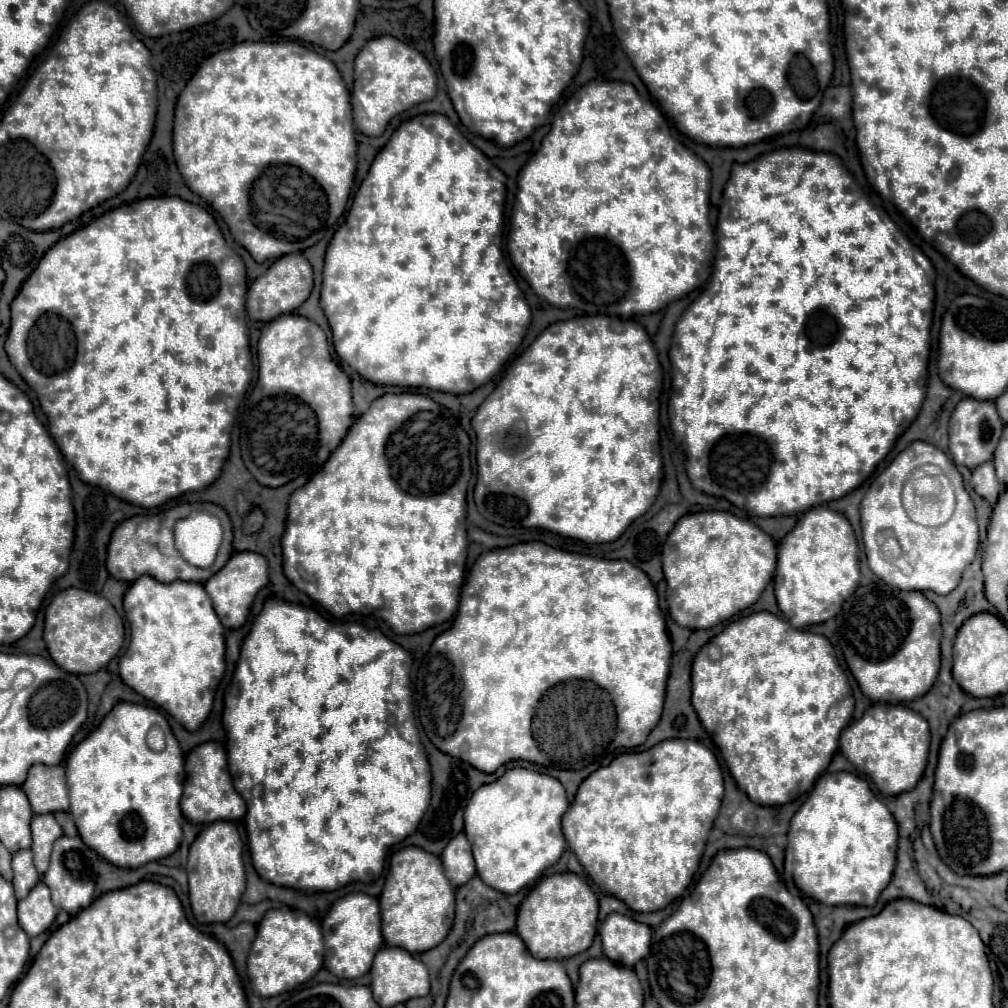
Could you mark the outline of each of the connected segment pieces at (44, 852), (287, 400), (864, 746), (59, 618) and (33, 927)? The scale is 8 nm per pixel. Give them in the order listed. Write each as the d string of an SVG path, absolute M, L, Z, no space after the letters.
M51 813L33 815L31 835L33 835L31 851L33 851L35 867L37 867L39 873L45 873L47 865L49 865L49 855L51 855L53 841L63 835L63 829L61 829L61 825L55 821L55 817Z
M297 313L279 315L262 328L257 359L261 401L251 417L255 421L245 423L239 443L251 475L261 485L281 487L303 473L319 471L345 437L353 415L351 381L331 359L321 327Z
M871 705L861 719L853 721L839 739L841 753L867 775L883 795L899 795L911 791L921 779L929 751L929 725L927 721L905 705Z
M65 589L53 597L45 609L43 639L51 659L69 673L85 675L103 669L121 649L125 637L123 619L101 595L83 589Z
M43 883L35 885L35 889L31 889L31 893L23 901L19 901L17 915L19 915L21 929L29 937L35 937L45 929L49 929L49 925L57 915L57 907L51 903L47 885Z

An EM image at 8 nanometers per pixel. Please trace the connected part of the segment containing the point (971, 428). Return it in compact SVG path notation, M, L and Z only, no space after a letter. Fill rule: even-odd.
M971 397L961 399L949 419L949 453L953 463L975 469L977 465L989 461L993 457L1001 431L1003 431L1003 421L993 401L975 401Z

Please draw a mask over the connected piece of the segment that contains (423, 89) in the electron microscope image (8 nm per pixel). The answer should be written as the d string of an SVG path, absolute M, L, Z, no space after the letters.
M385 35L367 41L355 57L354 74L354 87L351 92L353 124L363 135L381 135L387 123L397 113L435 97L437 77L431 63L417 49L395 37Z

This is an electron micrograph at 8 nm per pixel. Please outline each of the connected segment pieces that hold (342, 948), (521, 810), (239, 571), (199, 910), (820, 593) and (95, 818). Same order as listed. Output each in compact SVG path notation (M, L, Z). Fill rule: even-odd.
M349 893L337 899L321 923L325 939L325 967L339 979L355 979L369 971L371 961L383 945L379 901L367 893Z
M525 767L507 769L497 781L481 785L471 795L471 801L465 809L465 835L473 843L473 857L483 883L501 893L517 893L519 889L537 883L541 873L553 863L557 863L561 853L565 851L561 817L567 811L567 807L569 801L559 779Z
M253 551L233 553L225 567L211 575L203 585L211 597L211 603L215 605L215 613L219 613L219 621L223 621L227 629L237 629L245 623L257 591L267 585L267 559L261 553Z
M213 821L211 825L205 825L191 843L185 869L189 877L189 901L195 911L193 917L199 923L225 923L233 917L241 893L245 891L245 867L241 855L243 843L231 821Z
M815 507L803 513L793 531L779 543L775 597L781 613L797 629L823 623L841 611L843 601L857 589L859 557L857 537L843 513L827 507Z
M117 703L103 717L99 727L93 733L89 733L67 755L65 771L67 771L71 815L75 819L77 831L83 843L95 849L105 861L113 863L115 867L137 869L149 861L157 861L161 857L171 855L179 847L181 823L183 823L179 799L183 793L183 779L185 779L183 751L177 739L173 737L167 719L153 707L137 703ZM153 725L159 725L165 731L167 737L165 751L151 751L145 743L145 735Z

